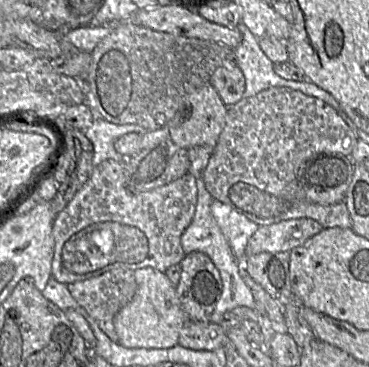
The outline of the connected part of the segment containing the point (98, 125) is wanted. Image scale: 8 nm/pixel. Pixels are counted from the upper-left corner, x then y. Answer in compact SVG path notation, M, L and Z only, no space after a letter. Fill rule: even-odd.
M97 117L84 132L93 146L93 165L96 166L108 159L121 160L122 158L127 158L115 150L115 141L122 135L128 133L141 135L145 131L147 130L137 124L117 125Z

